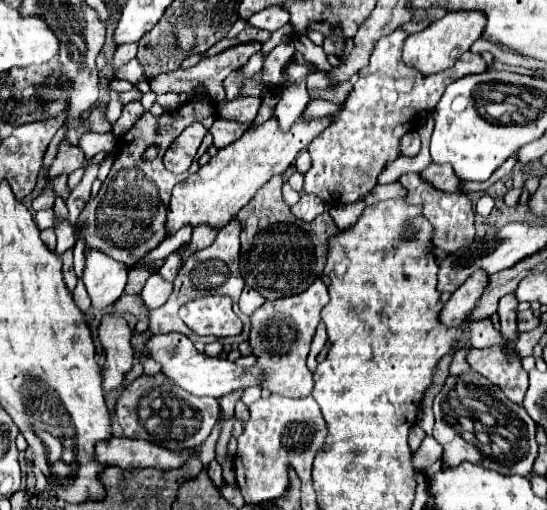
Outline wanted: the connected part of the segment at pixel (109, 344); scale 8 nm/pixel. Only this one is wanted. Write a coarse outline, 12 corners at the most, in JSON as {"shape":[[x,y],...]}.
{"shape":[[108,315],[98,327],[106,351],[102,389],[124,387],[134,363],[130,327]]}

